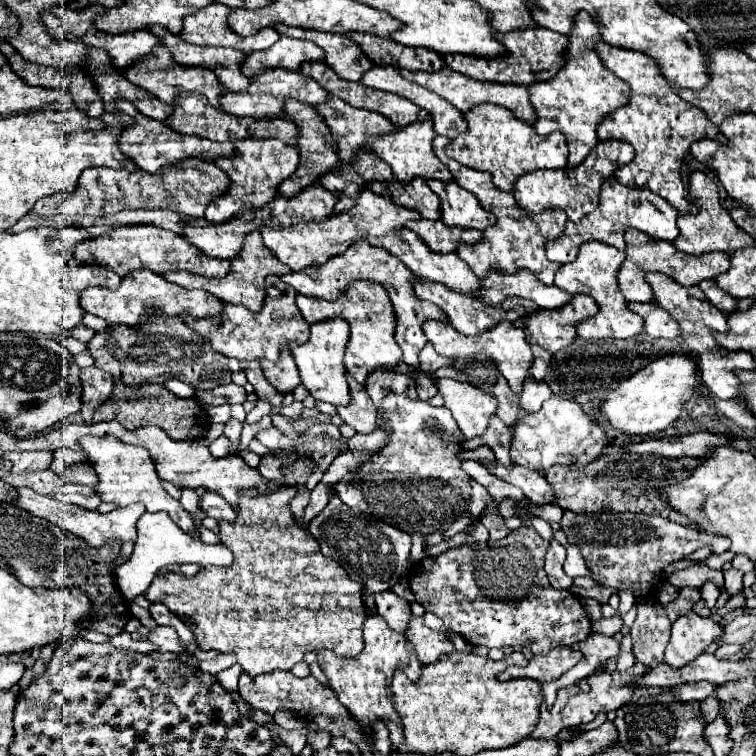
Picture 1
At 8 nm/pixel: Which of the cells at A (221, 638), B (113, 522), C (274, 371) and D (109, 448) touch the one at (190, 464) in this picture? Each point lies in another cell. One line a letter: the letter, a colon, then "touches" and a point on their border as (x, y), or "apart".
A: touches (270, 492)
B: apart
C: apart
D: touches (150, 456)

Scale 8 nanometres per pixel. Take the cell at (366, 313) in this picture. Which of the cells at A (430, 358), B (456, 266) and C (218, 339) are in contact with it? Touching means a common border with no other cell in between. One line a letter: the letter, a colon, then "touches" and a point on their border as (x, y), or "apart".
A: apart
B: apart
C: touches (301, 312)

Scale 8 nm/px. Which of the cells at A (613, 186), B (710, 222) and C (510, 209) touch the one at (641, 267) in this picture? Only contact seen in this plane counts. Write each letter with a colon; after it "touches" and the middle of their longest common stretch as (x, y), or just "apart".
A: touches (643, 233)
B: touches (698, 254)
C: apart

